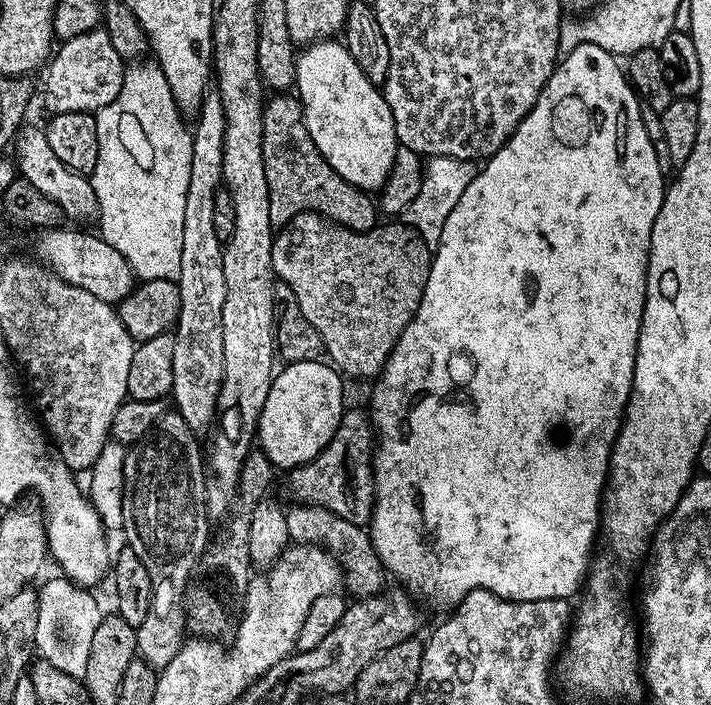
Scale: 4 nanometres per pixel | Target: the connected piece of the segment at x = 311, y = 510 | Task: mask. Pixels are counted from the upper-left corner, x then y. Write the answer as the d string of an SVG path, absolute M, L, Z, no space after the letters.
M296 504L292 507L294 508L289 507L286 510L287 532L295 545L320 547L332 555L343 572L342 582L345 589L348 588L355 599L375 596L383 591L386 572L374 550L371 533L363 525L346 522L344 518L339 518L320 505Z

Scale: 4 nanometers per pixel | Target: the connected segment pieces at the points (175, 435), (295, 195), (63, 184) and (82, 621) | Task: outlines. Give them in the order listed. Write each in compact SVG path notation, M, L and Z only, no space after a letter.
M165 410L158 418L158 422L154 422L154 426L143 438L136 441L127 449L124 457L124 530L123 539L126 538L127 547L131 548L134 554L138 554L138 558L142 558L142 566L146 566L147 572L150 574L150 586L152 587L152 597L150 598L150 610L146 614L146 618L142 621L142 626L136 628L136 651L139 659L142 659L149 667L159 670L168 665L170 658L174 658L174 654L178 654L182 643L185 641L186 634L186 589L189 587L190 581L193 579L196 566L200 563L201 556L204 555L209 547L208 527L210 521L204 510L204 460L202 457L202 444L196 441L197 433L189 424L184 421L182 414L175 410Z
M276 94L265 103L262 118L262 162L266 166L266 186L270 194L270 222L279 230L303 212L318 212L343 228L369 232L377 227L378 204L367 191L356 188L314 146L306 130L303 103L292 94Z
M21 127L14 137L14 163L19 175L34 186L34 190L42 190L50 202L54 202L60 208L65 217L72 220L88 220L97 215L96 195L92 189L92 181L87 176L81 176L79 172L71 172L62 162L58 162L58 157L54 155L54 150L48 141L47 131L43 127L27 128Z
M57 576L37 591L36 626L32 644L40 658L60 673L83 679L90 656L91 639L104 615L99 602L89 589L73 583L68 577Z

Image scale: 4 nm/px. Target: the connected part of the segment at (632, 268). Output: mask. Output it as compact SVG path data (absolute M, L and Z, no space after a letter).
M579 44L565 56L568 57L565 60L563 57L557 63L552 77L548 80L548 85L542 90L530 114L522 118L522 122L516 127L511 138L493 156L487 157L486 163L477 171L470 186L466 186L462 198L458 198L458 206L450 210L450 218L446 218L446 226L442 226L442 238L434 246L432 265L430 274L426 278L426 290L422 294L422 302L418 302L418 310L414 318L410 318L406 330L402 330L394 350L388 355L388 361L384 363L384 369L380 371L379 376L375 377L371 385L373 388L370 419L376 434L376 447L372 458L372 477L376 483L376 505L372 508L370 532L388 532L388 538L408 538L408 581L403 584L403 587L415 597L426 596L438 607L448 608L447 610L455 609L463 604L465 598L475 588L492 592L495 596L501 596L503 600L568 600L576 591L577 593L581 591L594 559L592 547L598 544L598 533L602 528L602 501L604 489L608 483L608 463L612 457L612 447L616 441L616 435L620 433L620 425L624 422L624 410L628 406L628 399L632 393L638 334L642 326L644 295L648 285L650 234L654 230L654 218L658 218L658 210L662 210L666 191L666 174L658 166L658 157L642 122L640 113L642 101L637 96L636 89L632 87L625 69L621 65L620 68L616 65L619 64L617 57L611 52L602 50L602 46L593 44Z

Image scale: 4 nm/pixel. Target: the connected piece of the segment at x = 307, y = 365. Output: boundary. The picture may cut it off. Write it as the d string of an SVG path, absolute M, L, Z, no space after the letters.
M323 359L284 364L281 369L273 375L266 406L262 406L260 421L256 423L256 436L259 451L266 453L277 469L291 470L299 464L309 464L332 441L346 411L345 381Z

